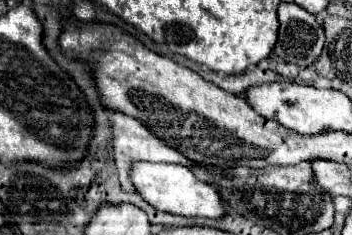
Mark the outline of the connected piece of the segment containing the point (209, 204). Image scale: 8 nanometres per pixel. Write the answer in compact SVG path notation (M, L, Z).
M143 161L133 165L131 179L135 183L135 189L143 195L143 199L159 211L183 215L183 217L207 217L207 219L221 219L227 215L227 209L223 207L223 199L219 191L213 185L199 181L189 167Z

